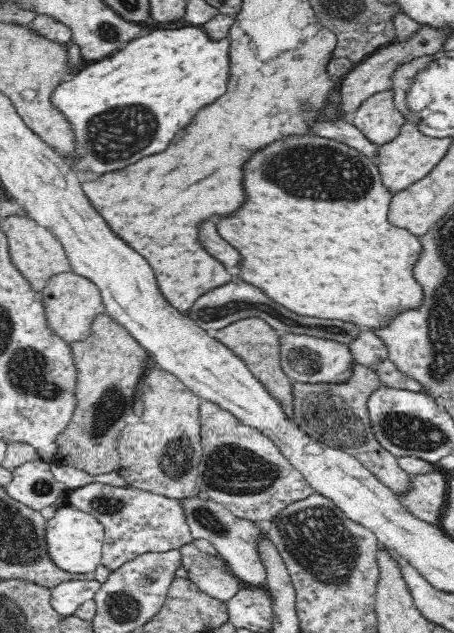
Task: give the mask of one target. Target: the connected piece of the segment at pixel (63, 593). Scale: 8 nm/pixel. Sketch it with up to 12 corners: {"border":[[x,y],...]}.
{"border":[[91,577],[66,580],[51,589],[51,605],[62,617],[94,599]]}

